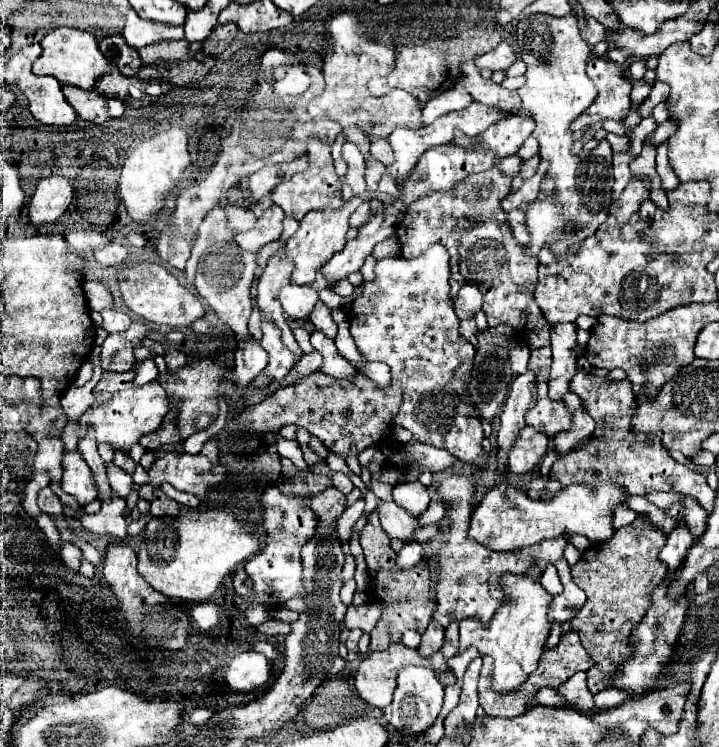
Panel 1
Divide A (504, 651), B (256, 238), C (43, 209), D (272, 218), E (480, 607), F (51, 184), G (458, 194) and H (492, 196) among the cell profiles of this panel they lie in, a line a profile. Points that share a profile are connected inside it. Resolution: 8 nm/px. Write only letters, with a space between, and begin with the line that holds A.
A
B D
C F
E
G H

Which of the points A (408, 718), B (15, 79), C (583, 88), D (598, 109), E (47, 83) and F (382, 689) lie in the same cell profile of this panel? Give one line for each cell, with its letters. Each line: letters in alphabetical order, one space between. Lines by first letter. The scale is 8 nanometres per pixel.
A
B E
C
D
F

